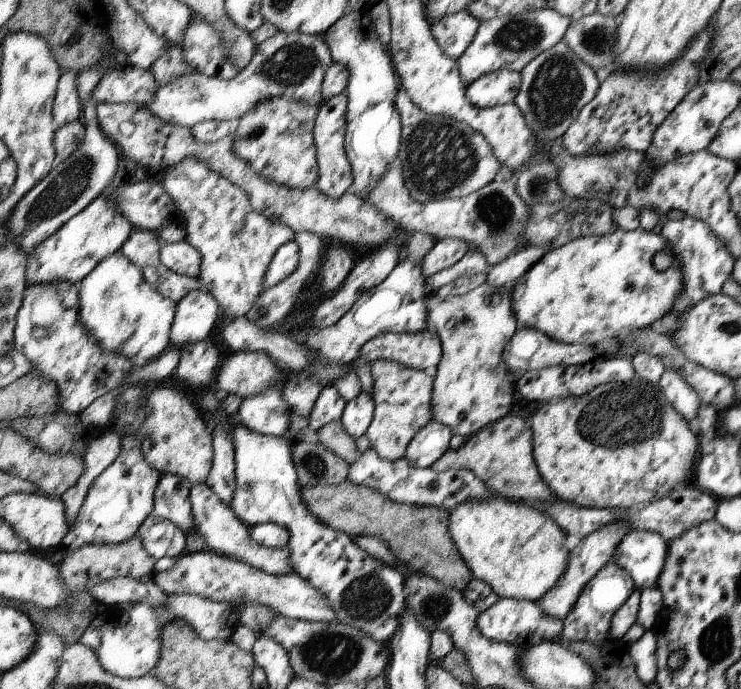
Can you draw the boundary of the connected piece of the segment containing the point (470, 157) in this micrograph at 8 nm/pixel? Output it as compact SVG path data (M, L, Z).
M401 87L394 104L398 109L401 120L401 143L397 163L402 168L406 188L408 188L410 196L414 200L428 202L429 200L436 201L468 196L490 184L497 178L500 168L504 168L504 164L494 156L494 152L492 152L490 144L486 142L486 138L482 134L474 132L474 129L471 129L464 122L458 122L450 117L422 112L408 98L408 94Z

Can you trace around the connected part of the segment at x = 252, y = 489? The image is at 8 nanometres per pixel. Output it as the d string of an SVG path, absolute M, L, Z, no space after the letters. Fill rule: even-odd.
M232 420L232 446L234 446L235 480L234 498L230 508L249 528L264 523L276 523L286 527L290 532L288 550L290 550L290 564L292 573L298 574L310 583L316 590L320 590L330 602L339 622L344 622L362 630L376 642L388 644L400 626L400 618L406 612L406 592L403 574L395 568L386 566L382 560L372 558L360 546L354 544L351 535L334 530L320 522L314 514L310 514L308 506L302 500L302 487L298 484L297 470L292 460L291 442L287 436L264 436L254 430L248 430L238 420Z

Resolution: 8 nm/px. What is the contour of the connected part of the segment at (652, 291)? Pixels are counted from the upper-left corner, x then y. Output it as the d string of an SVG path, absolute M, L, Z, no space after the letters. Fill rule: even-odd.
M620 227L610 234L604 234L604 236L580 236L572 242L568 242L564 246L547 251L532 268L528 269L528 272L517 280L513 284L512 288L512 310L514 310L514 316L516 317L517 323L520 327L534 328L534 330L540 330L544 332L548 338L553 338L558 342L563 342L564 344L579 344L580 346L596 346L600 342L604 342L607 338L626 338L630 332L633 330L640 330L646 327L650 327L656 320L661 320L664 318L664 314L668 314L674 304L678 302L680 298L680 292L684 288L684 278L682 278L682 266L680 266L680 260L674 258L674 264L668 268L666 271L658 271L654 268L651 259L656 252L662 252L662 250L668 250L668 241L663 237L663 235L657 231L657 229L652 232L648 230L642 230L638 227L632 232L624 232Z

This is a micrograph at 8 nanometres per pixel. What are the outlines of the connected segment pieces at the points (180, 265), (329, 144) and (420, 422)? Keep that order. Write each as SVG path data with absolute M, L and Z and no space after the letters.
M186 239L174 244L160 243L162 264L176 272L192 278L199 278L202 268L201 252Z
M341 92L338 96L323 99L314 120L313 139L319 168L315 186L326 194L326 198L340 198L352 186L352 167L345 150L346 111L346 93Z
M390 360L374 361L371 373L375 409L365 435L370 440L370 449L376 450L380 458L394 462L405 456L412 437L432 421L433 378L426 375L424 370L416 370Z

